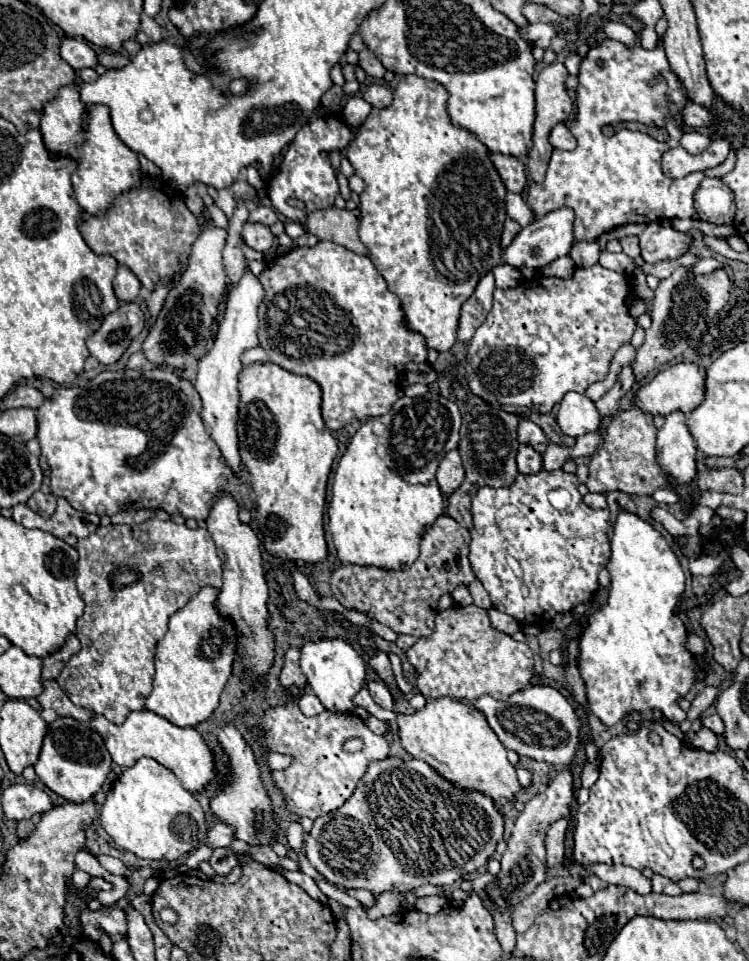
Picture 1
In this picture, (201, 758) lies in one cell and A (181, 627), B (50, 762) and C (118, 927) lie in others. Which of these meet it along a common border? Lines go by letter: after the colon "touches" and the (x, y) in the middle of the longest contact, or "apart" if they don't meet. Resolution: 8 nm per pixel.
A: touches (169, 720)
B: touches (102, 739)
C: apart

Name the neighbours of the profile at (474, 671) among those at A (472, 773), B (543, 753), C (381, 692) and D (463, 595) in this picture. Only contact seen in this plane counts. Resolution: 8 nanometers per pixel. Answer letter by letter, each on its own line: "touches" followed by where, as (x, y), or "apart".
A: touches (443, 696)
B: touches (496, 698)
C: apart
D: touches (463, 606)

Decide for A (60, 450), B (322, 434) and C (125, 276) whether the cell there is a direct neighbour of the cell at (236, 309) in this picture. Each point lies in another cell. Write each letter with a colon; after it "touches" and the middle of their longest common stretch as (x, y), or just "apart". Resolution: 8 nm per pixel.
A: touches (209, 433)
B: touches (237, 420)
C: apart

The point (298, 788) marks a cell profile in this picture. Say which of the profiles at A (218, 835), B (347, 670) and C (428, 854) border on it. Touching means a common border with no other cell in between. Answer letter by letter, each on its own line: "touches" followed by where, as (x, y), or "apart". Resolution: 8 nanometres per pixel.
A: apart
B: touches (338, 714)
C: touches (353, 791)

